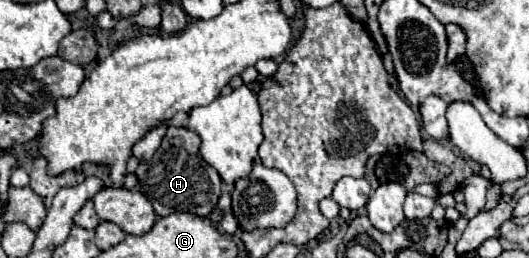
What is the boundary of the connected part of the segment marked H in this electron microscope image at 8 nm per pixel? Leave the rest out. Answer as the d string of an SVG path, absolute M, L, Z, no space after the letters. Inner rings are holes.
M168 126L168 132L152 156L150 162L142 162L136 168L140 192L152 202L158 216L168 216L174 212L192 212L198 216L208 216L218 198L222 180L218 172L200 156L200 136L188 128Z

